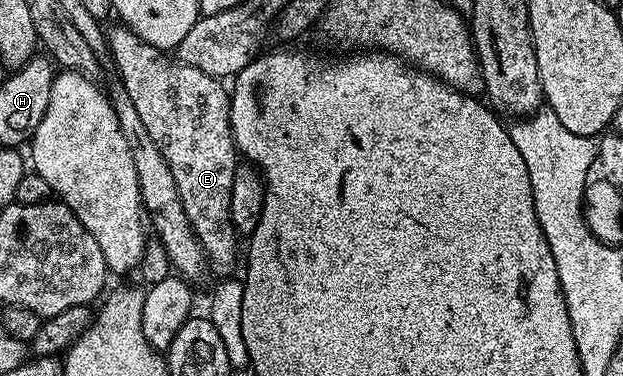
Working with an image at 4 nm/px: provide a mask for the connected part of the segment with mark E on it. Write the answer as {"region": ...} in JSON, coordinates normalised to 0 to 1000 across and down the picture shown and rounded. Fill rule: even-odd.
{"region":[[[186,64],[172,93],[177,165],[186,173],[199,215],[196,237],[215,266],[215,298],[234,330],[234,351],[254,383],[254,404],[266,415],[273,457],[279,457],[299,585],[305,585],[335,710],[342,721],[369,715],[379,697],[382,641],[369,574],[369,511],[376,500],[382,402],[372,359],[368,231],[315,176],[287,160],[274,165],[265,136],[234,117],[207,69]]]}

